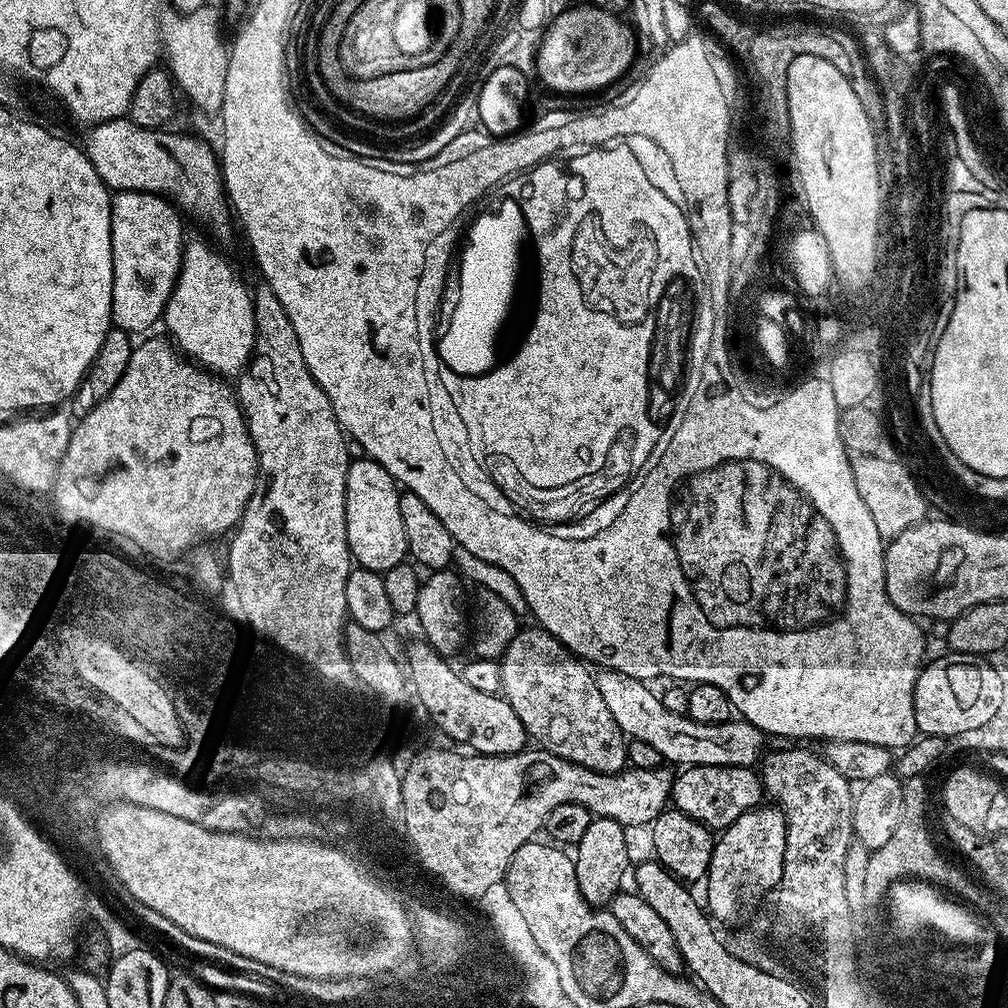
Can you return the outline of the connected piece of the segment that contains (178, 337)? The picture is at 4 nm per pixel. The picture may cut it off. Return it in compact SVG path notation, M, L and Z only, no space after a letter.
M189 239L185 243L176 288L170 294L168 305L164 308L162 324L168 327L167 335L187 359L221 378L239 377L252 358L256 337L252 292L244 285L243 278L236 273L235 266L228 264L227 258L219 256L204 240Z

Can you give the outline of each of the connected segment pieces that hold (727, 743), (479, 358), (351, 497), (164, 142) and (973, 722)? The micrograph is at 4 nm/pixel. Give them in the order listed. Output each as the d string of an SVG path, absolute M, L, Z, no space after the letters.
M600 670L595 673L595 680L607 709L614 714L627 739L652 746L667 763L680 764L684 768L694 765L749 768L759 761L763 753L762 746L766 743L764 733L743 718L724 720L721 724L698 722L688 715L666 710L663 699L657 693L655 696L645 681L630 674Z
M474 218L467 229L467 244L464 257L464 274L462 281L462 300L458 314L452 318L452 326L444 338L442 352L446 360L461 372L476 372L491 363L493 347L496 345L497 333L501 324L511 316L518 304L518 289L522 284L522 268L517 264L500 264L500 220L477 220Z
M371 458L353 459L346 474L346 538L348 550L359 567L385 573L405 563L406 530L402 526L400 494L395 478Z
M121 118L118 120L107 120L101 124L91 125L87 129L88 137L82 143L82 151L88 160L94 166L94 170L98 174L98 178L103 184L108 187L113 193L117 192L152 192L155 196L162 196L167 198L181 213L193 216L196 220L201 220L210 231L216 236L224 236L228 232L228 216L230 220L230 205L228 197L224 190L224 177L222 175L222 165L218 159L217 149L211 148L204 140L199 140L196 136L183 136L180 132L168 132L169 130L157 130L155 128L143 128L135 124L131 118Z
M947 654L933 664L921 667L912 691L912 709L917 733L941 736L965 733L990 722L998 713L1002 696L1006 693L999 667L991 668L987 659L979 656Z

